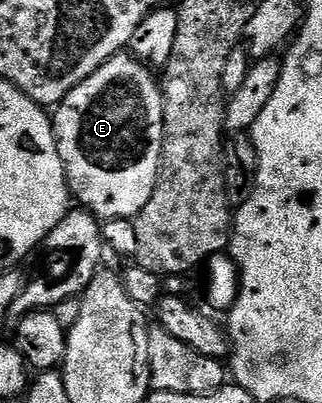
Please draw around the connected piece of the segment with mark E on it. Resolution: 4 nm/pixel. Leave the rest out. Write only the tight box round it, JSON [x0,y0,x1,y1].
[53,53,163,221]

